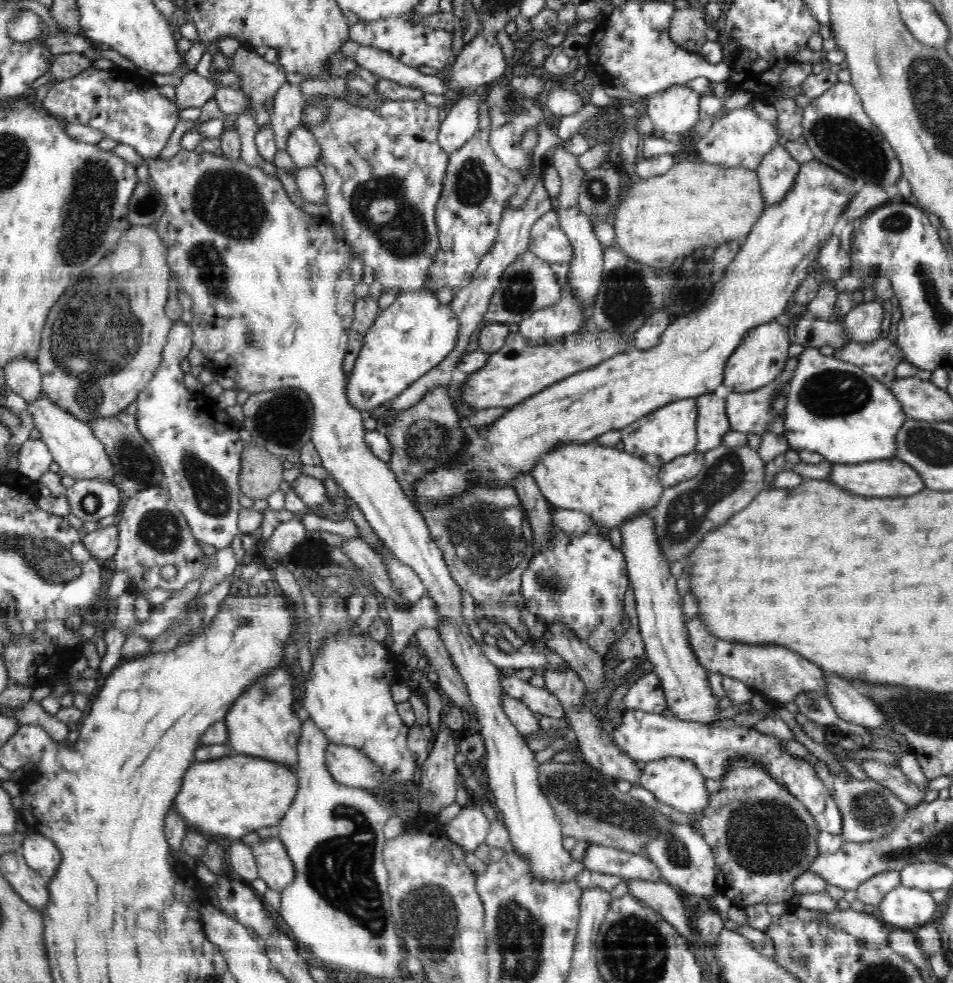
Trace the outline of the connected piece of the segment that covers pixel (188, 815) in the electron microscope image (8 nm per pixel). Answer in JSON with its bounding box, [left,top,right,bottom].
[173,754,298,839]

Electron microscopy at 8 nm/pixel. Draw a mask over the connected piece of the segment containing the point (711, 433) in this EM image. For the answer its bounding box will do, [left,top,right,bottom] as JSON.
[696,392,731,453]

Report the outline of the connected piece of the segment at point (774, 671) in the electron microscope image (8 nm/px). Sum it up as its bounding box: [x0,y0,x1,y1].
[686,617,827,706]

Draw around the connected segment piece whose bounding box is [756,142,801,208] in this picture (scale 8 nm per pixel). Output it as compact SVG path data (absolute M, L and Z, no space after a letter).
M783 142L764 156L756 172L764 195L765 208L786 200L786 193L794 188L800 166L798 161L789 156Z

